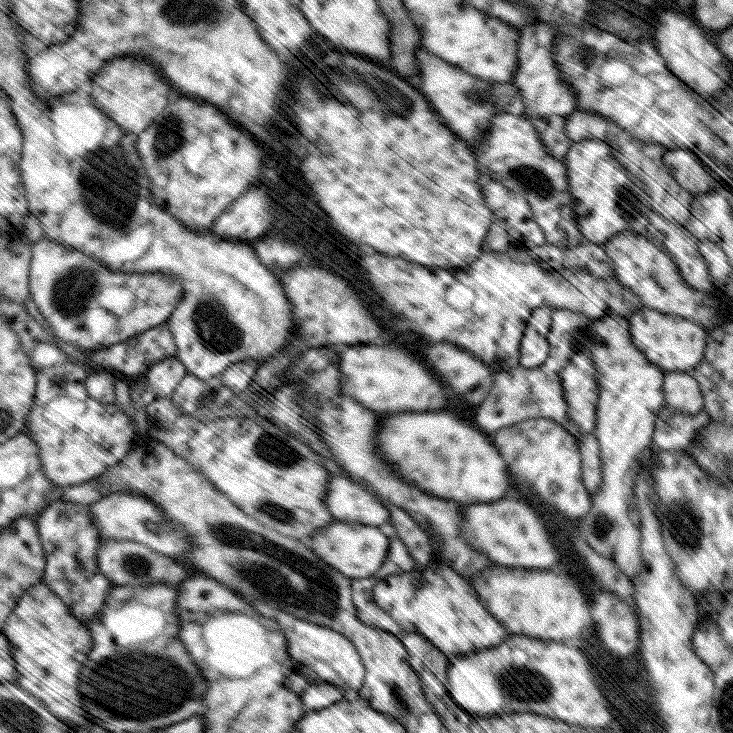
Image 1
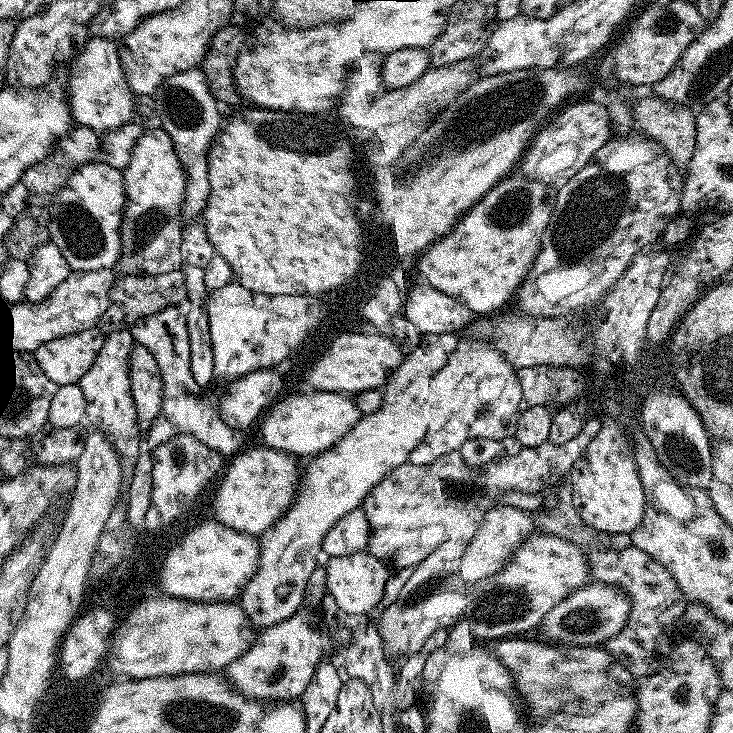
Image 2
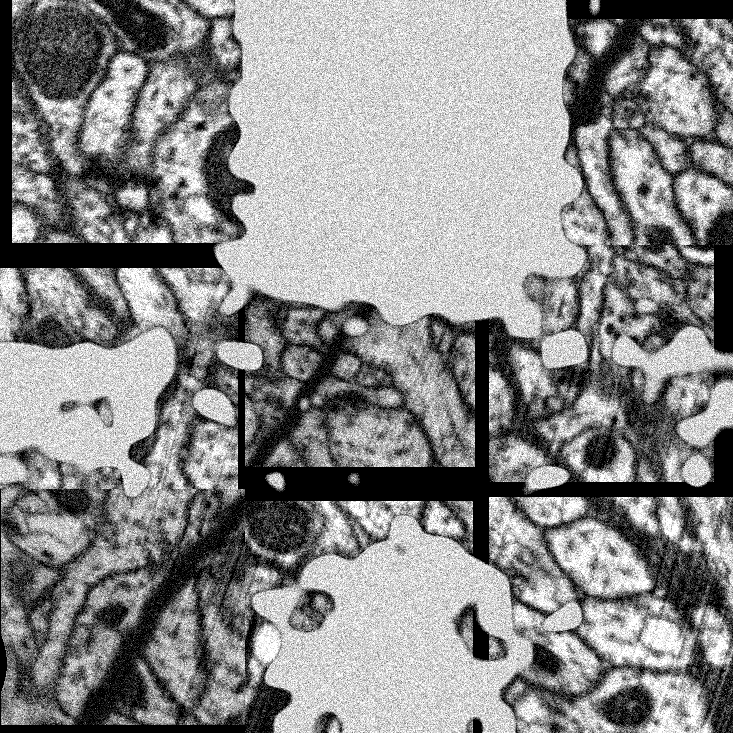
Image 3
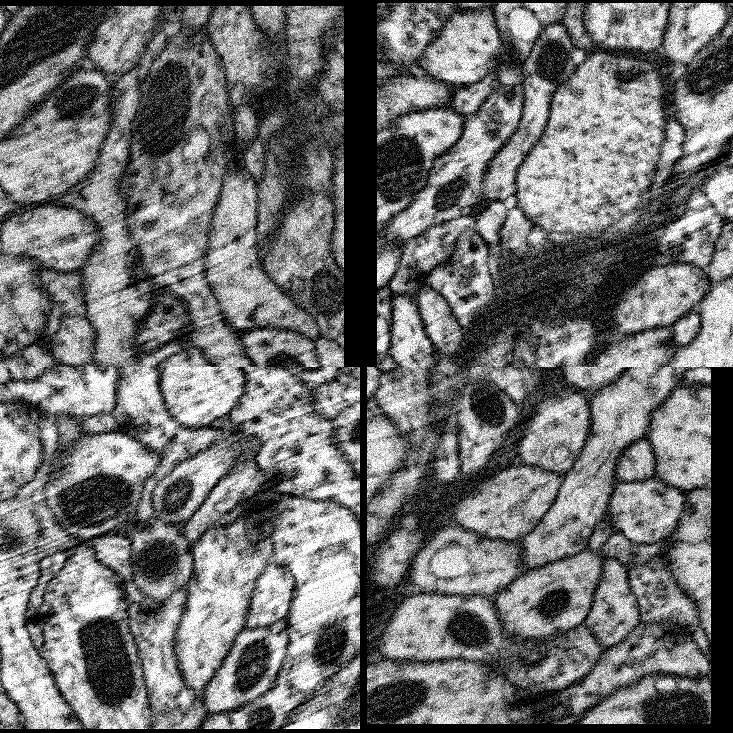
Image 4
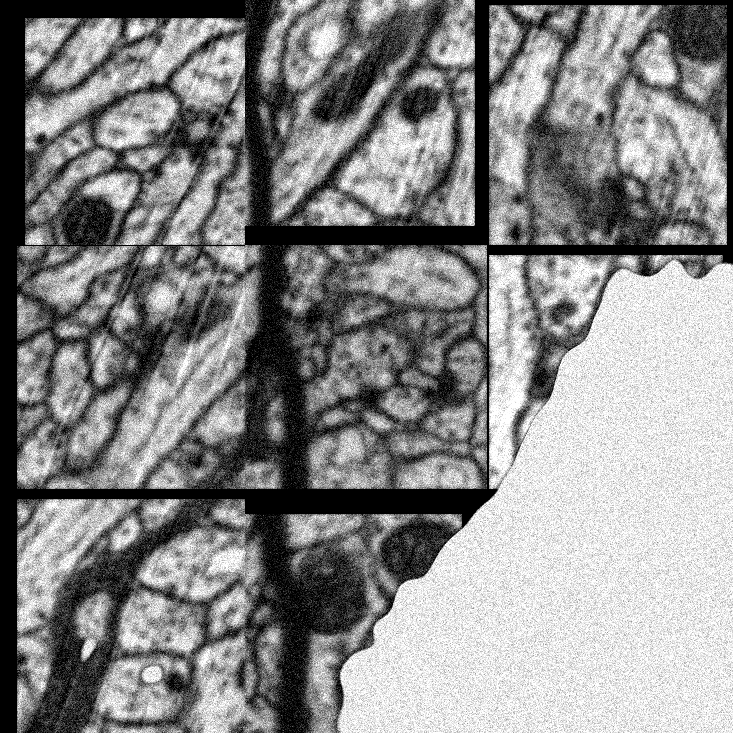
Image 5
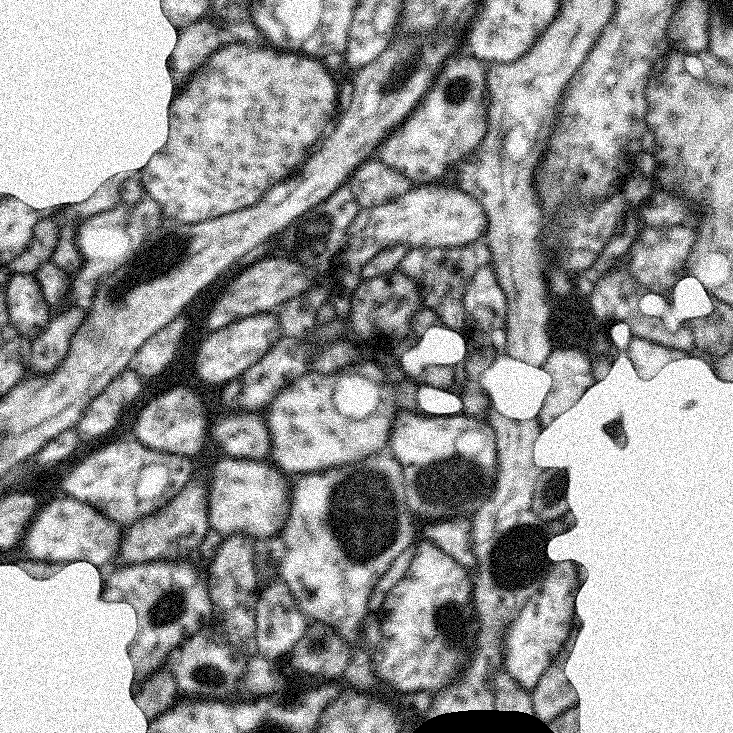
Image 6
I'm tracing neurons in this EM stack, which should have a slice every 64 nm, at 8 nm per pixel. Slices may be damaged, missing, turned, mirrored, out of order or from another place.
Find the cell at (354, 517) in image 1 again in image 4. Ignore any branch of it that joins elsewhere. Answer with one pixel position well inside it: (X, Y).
(636, 462)

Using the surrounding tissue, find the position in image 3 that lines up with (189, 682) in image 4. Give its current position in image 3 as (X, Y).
(199, 705)

